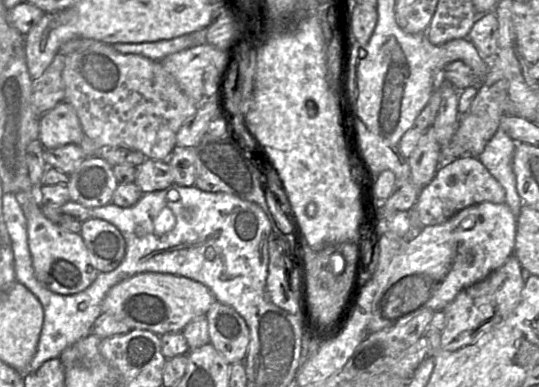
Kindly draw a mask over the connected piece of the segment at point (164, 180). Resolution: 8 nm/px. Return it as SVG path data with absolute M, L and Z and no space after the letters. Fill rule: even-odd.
M147 159L136 167L134 183L143 194L170 187L174 182L168 161Z

